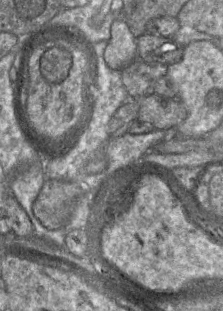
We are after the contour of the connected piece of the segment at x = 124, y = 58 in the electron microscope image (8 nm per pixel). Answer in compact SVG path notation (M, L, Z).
M116 18L111 25L111 38L104 51L104 60L113 70L121 71L137 60L137 41L124 18Z

